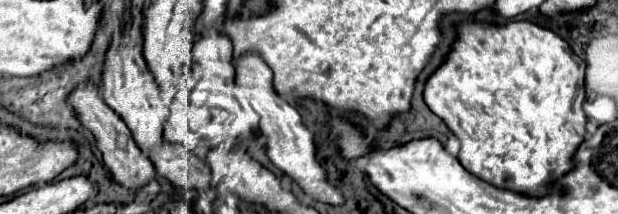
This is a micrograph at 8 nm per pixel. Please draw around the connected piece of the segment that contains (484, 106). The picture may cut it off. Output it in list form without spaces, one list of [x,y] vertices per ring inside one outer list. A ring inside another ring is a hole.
[[[534,23],[506,25],[460,25],[458,41],[446,63],[430,75],[424,101],[434,115],[458,137],[462,167],[498,189],[546,197],[550,185],[574,169],[576,147],[586,139],[584,103],[584,61],[556,33]]]

